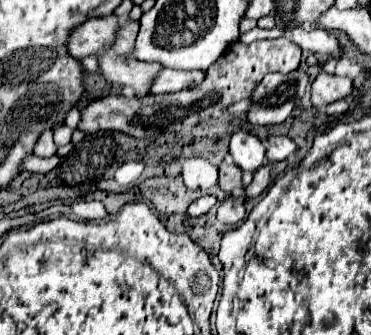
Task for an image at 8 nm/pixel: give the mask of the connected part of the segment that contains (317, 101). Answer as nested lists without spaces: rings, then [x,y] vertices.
[[[321,72],[311,84],[311,102],[315,108],[323,108],[351,94],[351,80],[345,76]]]

